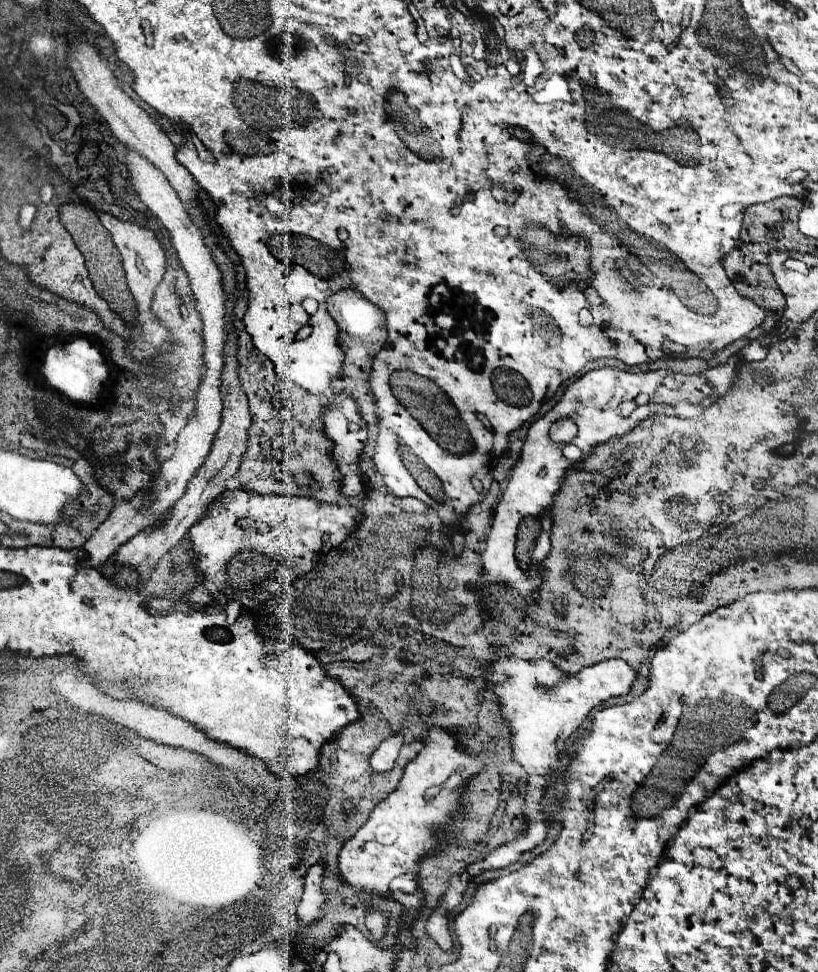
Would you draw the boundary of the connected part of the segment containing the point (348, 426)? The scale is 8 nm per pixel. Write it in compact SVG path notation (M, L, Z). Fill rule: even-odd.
M333 397L331 405L329 405L329 411L323 415L323 425L325 425L325 435L329 435L335 441L333 457L339 463L341 473L345 475L341 493L345 493L345 495L361 495L363 489L361 489L361 479L359 479L355 461L357 461L359 453L363 451L363 447L367 443L367 429L365 429L365 421L361 419L361 415L357 411L357 405L349 397Z

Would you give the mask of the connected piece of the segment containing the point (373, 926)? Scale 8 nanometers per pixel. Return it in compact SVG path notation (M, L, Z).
M371 909L369 915L367 915L367 929L373 933L373 937L377 941L381 941L383 939L383 933L385 933L385 917L379 911Z

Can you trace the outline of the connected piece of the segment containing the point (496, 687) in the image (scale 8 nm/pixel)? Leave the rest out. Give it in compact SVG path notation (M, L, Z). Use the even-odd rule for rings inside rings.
M517 657L495 659L483 669L483 679L481 679L483 689L497 697L501 719L509 725L509 733L511 733L509 741L511 741L511 751L513 751L511 759L517 765L521 765L527 773L527 793L525 793L525 805L523 805L523 819L525 819L527 829L523 833L515 835L509 843L497 847L491 853L491 857L485 857L477 863L467 865L465 871L461 871L461 873L449 875L449 879L447 879L449 889L425 923L427 935L431 939L435 939L443 951L451 951L451 945L453 945L451 935L447 931L447 909L453 909L459 903L463 891L467 889L467 879L477 873L483 873L483 871L507 867L509 863L517 861L523 851L529 851L539 841L543 841L545 823L549 821L549 815L539 813L537 805L543 795L543 787L549 781L547 771L551 771L551 767L557 765L559 751L563 749L565 741L577 731L577 727L585 721L587 711L591 711L595 705L599 705L611 697L629 693L635 675L637 675L635 669L631 669L621 659L601 661L597 665L581 669L575 675L561 671L559 667L555 667L553 663L549 663L545 659L517 659Z

